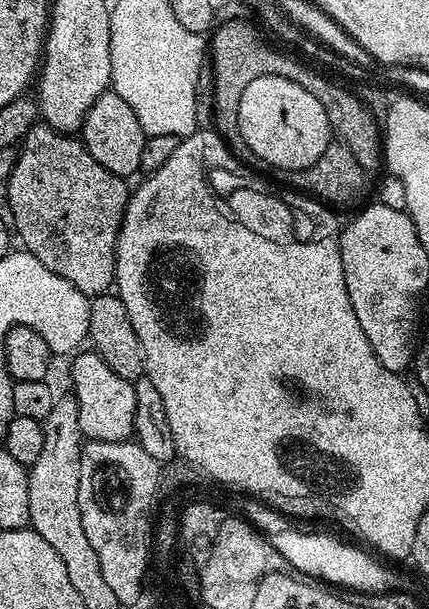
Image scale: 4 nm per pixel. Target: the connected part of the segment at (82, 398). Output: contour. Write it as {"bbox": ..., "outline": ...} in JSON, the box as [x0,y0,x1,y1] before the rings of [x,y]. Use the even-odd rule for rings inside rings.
{"bbox":[70,349,135,442],"outline":[[[85,349],[72,359],[73,366],[70,372],[71,394],[77,399],[82,439],[90,442],[123,442],[132,439],[135,420],[133,383],[111,372],[111,368],[107,368],[107,360],[103,360],[103,356],[99,356],[96,350]]]}

